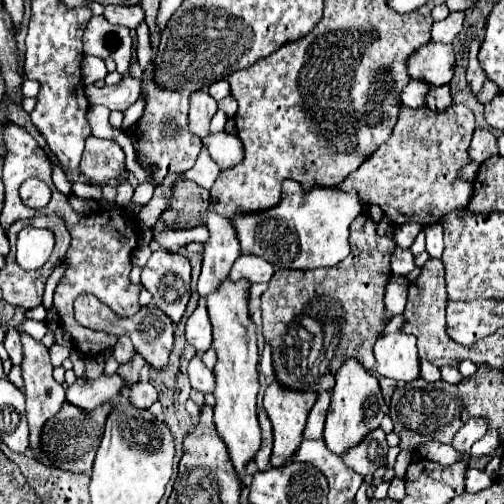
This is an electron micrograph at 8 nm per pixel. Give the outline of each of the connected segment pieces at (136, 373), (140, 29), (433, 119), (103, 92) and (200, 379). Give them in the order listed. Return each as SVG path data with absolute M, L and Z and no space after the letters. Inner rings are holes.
M134 354L134 356L130 358L130 362L126 362L124 366L118 368L118 372L122 372L122 376L126 378L128 386L132 386L132 384L138 382L138 378L140 378L140 368L142 368L142 366L144 366L144 358L140 358L140 354Z
M142 21L136 28L138 45L137 45L137 57L138 63L141 69L144 71L150 61L152 60L155 52L150 46L149 41L149 29L145 21Z
M454 104L440 114L432 112L426 106L416 110L402 106L398 122L388 142L384 142L384 146L380 146L370 158L366 158L364 164L340 184L340 190L356 190L360 194L362 204L378 204L396 226L404 222L420 222L424 228L436 224L444 214L468 206L472 198L472 182L464 182L458 174L470 162L468 146L474 128L474 112L464 104Z
M126 76L116 86L96 87L94 84L85 86L85 95L90 105L104 105L114 110L126 110L140 96L140 80Z
M194 356L194 358L190 360L190 364L188 364L188 374L190 374L190 384L192 384L194 390L200 390L202 394L208 394L208 392L214 390L214 386L216 386L216 376L214 376L212 370L208 370L208 368L202 364L200 356Z

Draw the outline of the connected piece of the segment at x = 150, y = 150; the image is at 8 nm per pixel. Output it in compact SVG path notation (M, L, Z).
M150 64L148 70L142 76L142 92L146 92L146 110L144 116L128 130L134 148L138 152L138 158L144 164L156 164L158 170L154 172L156 184L172 172L186 172L194 166L198 154L200 154L200 138L188 132L188 98L190 92L186 90L164 90L158 88L152 80L152 70L154 66Z

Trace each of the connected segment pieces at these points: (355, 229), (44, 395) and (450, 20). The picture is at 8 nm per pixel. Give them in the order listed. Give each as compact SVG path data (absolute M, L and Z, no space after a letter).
M362 212L350 226L350 248L350 256L334 268L278 270L268 284L268 290L262 294L264 338L272 346L276 378L288 388L312 390L316 394L332 390L336 370L352 356L356 356L368 370L372 370L376 364L372 346L388 324L384 294L392 276L390 256L396 248L396 242L390 236L378 236L374 220L368 212Z
M22 332L20 336L22 336L22 352L24 352L22 378L24 378L24 396L26 396L26 416L28 416L28 426L30 426L30 446L38 448L40 430L42 430L44 422L48 418L52 418L60 410L60 406L64 402L64 388L52 376L54 366L50 364L48 348L40 340L34 340L26 332Z
M450 12L450 16L446 20L434 22L434 26L432 26L432 42L452 44L452 40L462 30L462 22L464 22L464 12Z

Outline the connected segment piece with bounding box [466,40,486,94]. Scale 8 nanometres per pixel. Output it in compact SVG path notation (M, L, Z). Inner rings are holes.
M476 40L476 42L470 44L470 56L468 56L470 62L468 62L468 70L466 70L466 78L468 78L468 84L470 84L470 88L472 88L474 94L478 94L482 90L482 84L486 80L486 74L480 68L478 58L476 58L478 56L478 48L480 48L480 40Z

